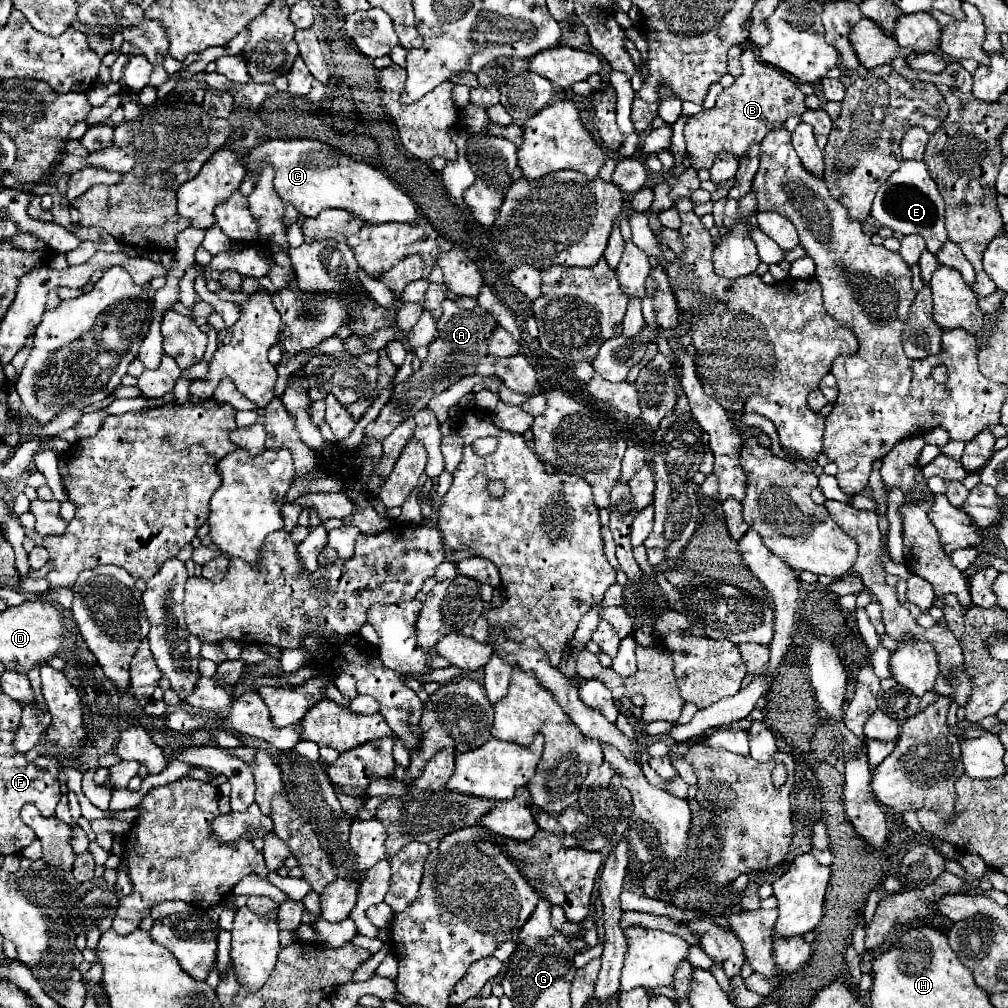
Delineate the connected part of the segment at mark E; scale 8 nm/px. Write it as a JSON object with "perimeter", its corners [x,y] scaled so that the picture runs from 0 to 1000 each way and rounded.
{"perimeter":[[[897,159],[895,165],[871,187],[863,212],[875,224],[881,224],[889,230],[895,230],[899,234],[903,232],[915,234],[919,240],[919,248],[925,252],[929,252],[940,240],[940,230],[938,230],[938,220],[937,220],[938,218],[937,198],[931,188],[931,183],[921,173],[917,161]]]}

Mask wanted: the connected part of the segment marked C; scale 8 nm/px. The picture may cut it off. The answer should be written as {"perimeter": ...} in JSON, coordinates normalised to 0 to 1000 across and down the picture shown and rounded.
{"perimeter":[[[268,139],[256,147],[250,147],[240,161],[246,169],[254,167],[254,161],[268,161],[274,171],[272,187],[276,194],[290,200],[302,214],[315,214],[319,206],[343,208],[365,222],[411,222],[415,214],[413,202],[375,167],[345,159],[341,153],[335,153],[329,145],[317,139]]]}

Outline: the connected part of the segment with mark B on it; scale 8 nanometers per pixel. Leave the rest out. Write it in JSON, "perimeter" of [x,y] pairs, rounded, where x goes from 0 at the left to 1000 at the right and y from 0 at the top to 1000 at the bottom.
{"perimeter":[[[738,50],[738,71],[724,87],[716,89],[710,105],[704,111],[685,115],[679,125],[687,167],[704,167],[710,153],[716,149],[738,157],[744,145],[758,139],[762,129],[774,127],[782,115],[796,115],[800,111],[798,101],[800,93],[794,91],[794,87],[784,77],[780,77],[768,65],[756,62],[750,56],[750,50]]]}

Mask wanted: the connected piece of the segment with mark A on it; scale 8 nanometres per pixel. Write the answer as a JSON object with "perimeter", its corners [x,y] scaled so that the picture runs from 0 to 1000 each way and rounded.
{"perimeter":[[[440,298],[438,306],[440,306],[440,310],[435,317],[435,337],[431,337],[431,341],[425,343],[425,349],[427,349],[425,355],[419,359],[419,365],[415,369],[411,369],[405,379],[391,383],[391,391],[385,397],[385,401],[379,405],[377,413],[363,423],[363,427],[361,427],[363,437],[373,435],[379,438],[399,417],[403,417],[411,409],[423,405],[425,397],[429,393],[435,393],[437,389],[444,387],[454,377],[468,373],[476,355],[484,351],[482,339],[484,339],[486,331],[490,329],[490,325],[494,325],[492,313],[484,308],[478,308],[476,304],[472,304],[470,308],[458,308],[448,298]]]}

